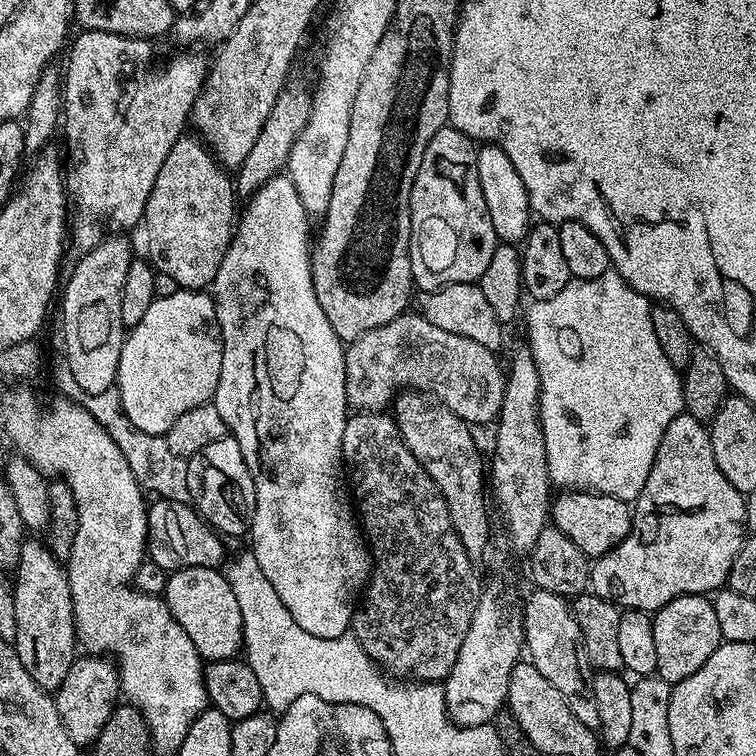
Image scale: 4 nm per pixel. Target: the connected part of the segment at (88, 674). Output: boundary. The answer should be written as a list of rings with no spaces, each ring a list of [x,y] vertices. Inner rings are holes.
[[[84,654],[71,664],[69,673],[62,680],[62,686],[54,694],[54,699],[62,724],[78,748],[95,743],[97,734],[117,705],[120,693],[119,669],[113,659],[98,654]]]

